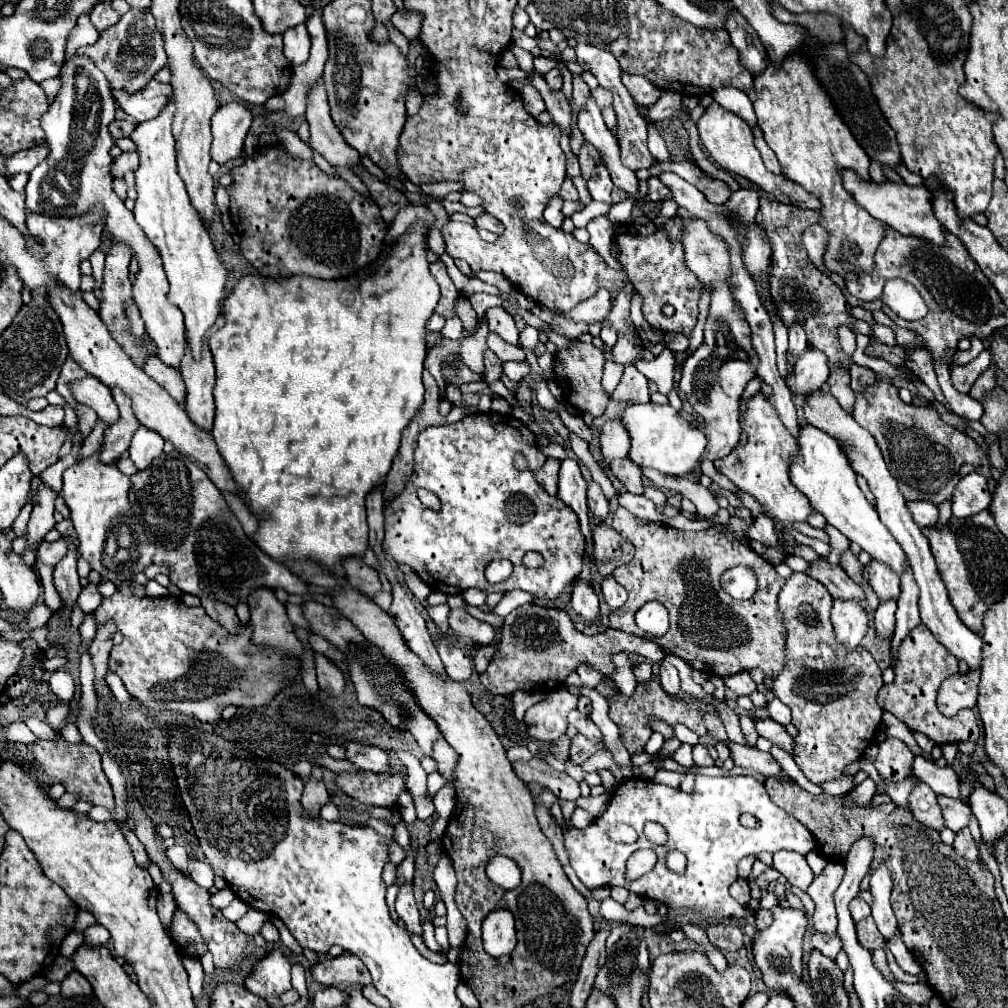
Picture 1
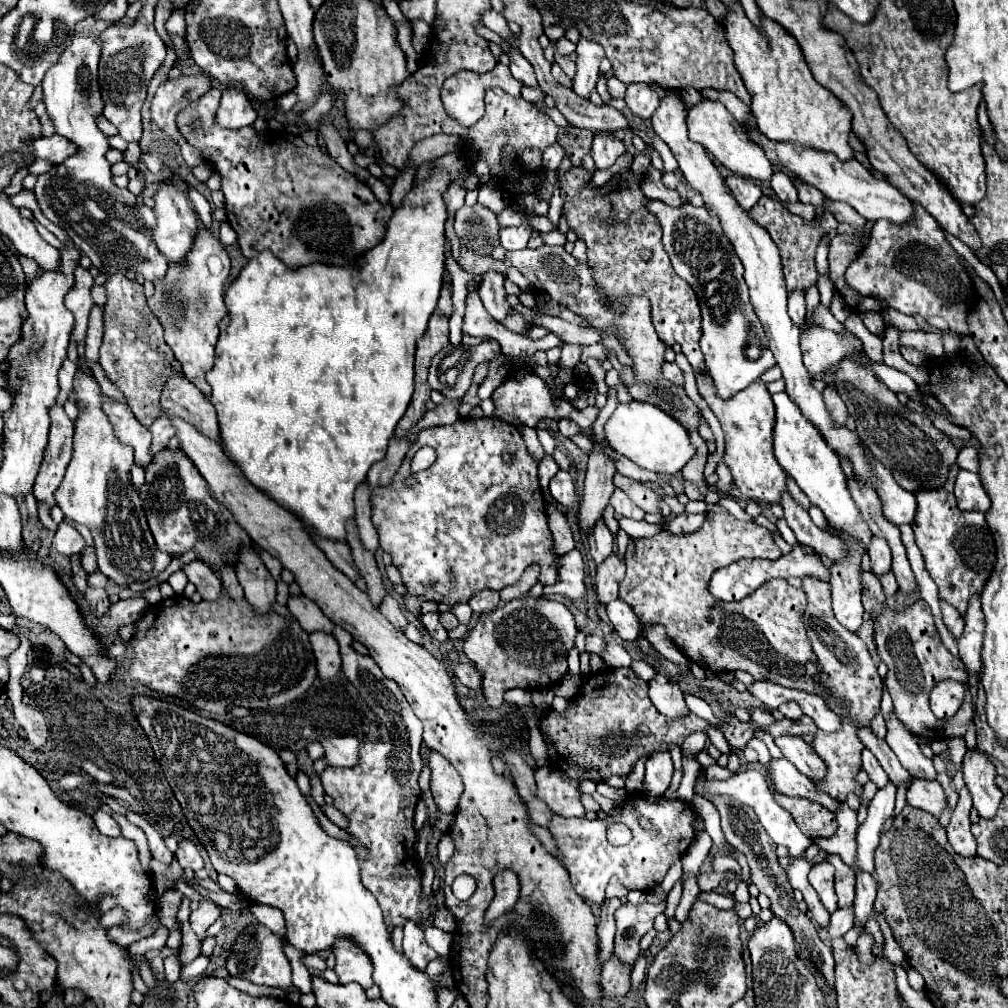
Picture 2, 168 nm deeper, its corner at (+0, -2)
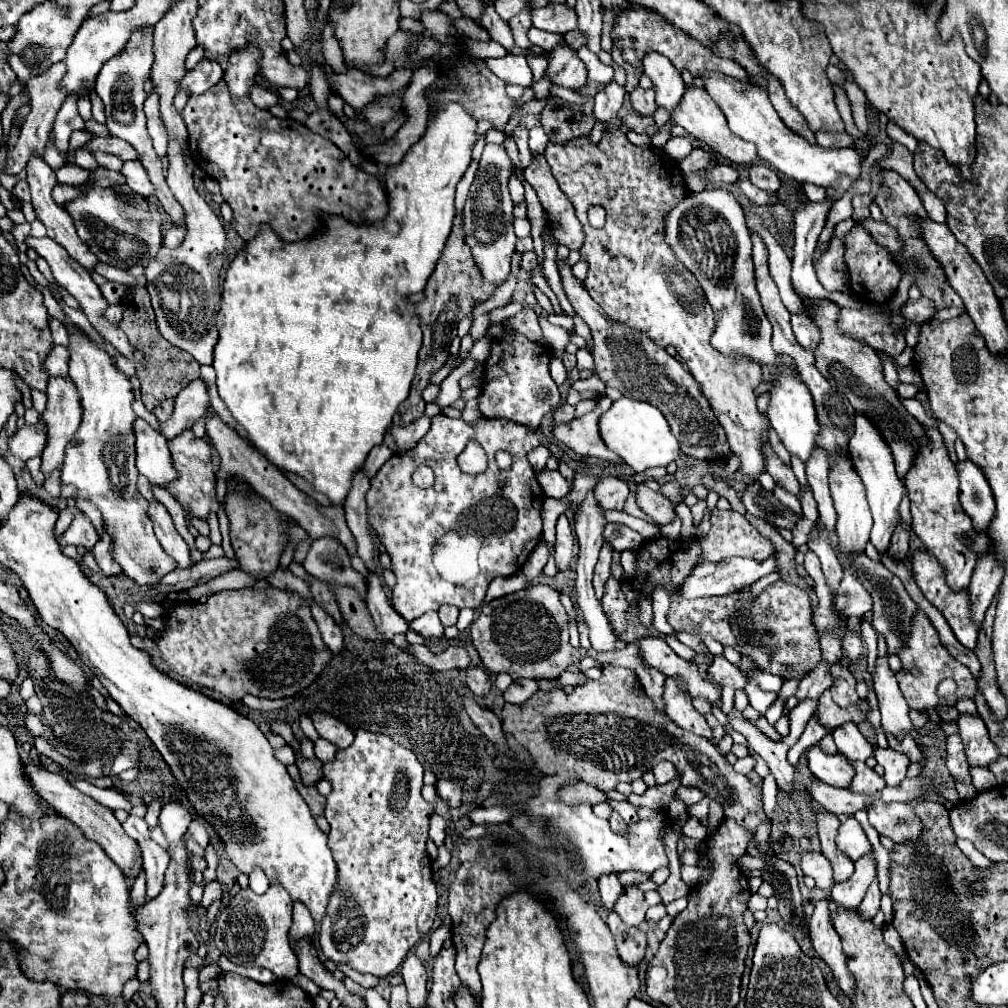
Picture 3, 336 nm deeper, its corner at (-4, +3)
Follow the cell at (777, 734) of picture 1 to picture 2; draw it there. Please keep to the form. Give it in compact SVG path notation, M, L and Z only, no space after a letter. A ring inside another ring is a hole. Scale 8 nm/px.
M780 736L774 742L782 750L784 758L790 760L810 780L820 780L826 774L824 762L816 756L810 744L806 744L800 736Z

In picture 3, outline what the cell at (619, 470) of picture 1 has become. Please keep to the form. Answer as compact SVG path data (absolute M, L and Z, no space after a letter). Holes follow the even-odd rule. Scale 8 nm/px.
M644 483L638 485L638 495L636 495L636 501L638 501L638 507L650 517L654 519L658 525L668 525L676 519L676 511L674 511L674 505L662 497L658 491L652 491L648 489Z

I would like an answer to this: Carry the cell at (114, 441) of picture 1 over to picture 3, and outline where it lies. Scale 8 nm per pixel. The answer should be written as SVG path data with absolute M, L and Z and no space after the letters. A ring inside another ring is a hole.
M128 287L126 297L124 297L124 305L128 307L128 311L124 311L124 319L120 323L120 329L128 335L130 343L140 349L146 355L146 365L136 365L136 373L142 385L142 403L146 405L148 411L152 411L154 407L158 407L164 399L168 397L176 397L190 381L200 377L200 363L186 351L180 351L178 347L174 347L172 343L168 343L154 321L154 311L150 305L150 295L144 287Z

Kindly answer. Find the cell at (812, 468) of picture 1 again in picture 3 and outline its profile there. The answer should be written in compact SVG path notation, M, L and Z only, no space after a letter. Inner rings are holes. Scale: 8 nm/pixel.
M780 365L778 375L774 379L774 385L770 389L770 403L768 403L768 419L772 429L778 433L780 441L786 445L790 455L798 455L800 459L808 461L812 447L816 445L816 435L820 431L820 425L816 421L816 409L812 403L812 395L808 387L802 383L796 369L790 365Z

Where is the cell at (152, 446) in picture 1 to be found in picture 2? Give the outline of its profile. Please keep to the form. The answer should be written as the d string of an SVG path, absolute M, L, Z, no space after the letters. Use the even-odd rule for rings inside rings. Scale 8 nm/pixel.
M158 418L154 420L154 424L148 428L152 434L152 446L150 446L150 454L156 456L162 448L166 448L168 440L174 436L174 428L170 426L168 418Z

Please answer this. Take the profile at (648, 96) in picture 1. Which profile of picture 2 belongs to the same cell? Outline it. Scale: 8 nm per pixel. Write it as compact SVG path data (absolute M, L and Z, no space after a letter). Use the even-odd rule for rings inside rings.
M630 84L624 100L634 114L644 118L652 118L652 114L660 106L660 98L650 84Z

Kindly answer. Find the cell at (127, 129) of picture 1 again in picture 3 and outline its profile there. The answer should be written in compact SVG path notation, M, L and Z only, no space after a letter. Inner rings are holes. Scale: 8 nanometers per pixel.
M90 95L90 101L92 101L92 117L98 121L98 123L104 123L106 117L104 117L104 105L102 105L102 99L98 99L98 95Z

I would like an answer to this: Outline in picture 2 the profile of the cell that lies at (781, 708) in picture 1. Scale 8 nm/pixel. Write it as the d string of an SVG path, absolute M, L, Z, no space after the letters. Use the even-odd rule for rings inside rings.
M786 702L786 704L780 704L778 706L778 710L782 712L782 716L784 718L792 718L792 720L796 720L796 718L800 718L804 712L802 712L802 708L796 704L796 702Z

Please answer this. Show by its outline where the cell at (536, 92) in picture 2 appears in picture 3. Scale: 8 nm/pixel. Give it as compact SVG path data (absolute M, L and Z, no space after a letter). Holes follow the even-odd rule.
M544 51L544 53L540 53L540 55L532 55L532 57L528 57L528 63L530 63L530 69L532 69L532 73L534 73L534 81L538 81L538 79L542 79L542 75L544 75L544 71L546 71L548 53Z

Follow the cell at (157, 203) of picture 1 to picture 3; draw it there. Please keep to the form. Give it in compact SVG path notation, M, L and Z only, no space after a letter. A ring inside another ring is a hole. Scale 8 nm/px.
M172 225L172 227L164 233L164 245L166 245L168 249L180 247L182 241L184 241L184 235L186 235L186 227L184 227L184 225Z

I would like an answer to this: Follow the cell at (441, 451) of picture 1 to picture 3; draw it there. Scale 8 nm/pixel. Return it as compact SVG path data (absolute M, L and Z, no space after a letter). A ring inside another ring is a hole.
M436 415L430 431L414 449L392 455L378 469L366 495L368 521L392 559L396 585L392 587L390 601L402 619L410 623L444 603L476 609L482 605L492 579L510 577L520 571L542 539L542 489L526 459L528 451L538 445L534 429L508 419L466 423ZM470 439L476 439L488 455L488 469L480 475L466 475L456 463ZM496 451L514 453L508 471L496 465ZM420 465L428 465L434 471L434 487L420 489L412 483L412 473ZM498 481L504 481L504 485L500 487ZM434 549L444 549L444 573L434 565L434 557L440 553Z

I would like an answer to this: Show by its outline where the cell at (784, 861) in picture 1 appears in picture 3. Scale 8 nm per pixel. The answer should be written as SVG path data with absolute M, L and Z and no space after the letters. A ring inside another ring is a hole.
M826 899L816 903L814 915L810 919L810 933L808 933L814 951L820 955L820 959L832 969L832 975L842 989L842 993L852 999L856 993L856 981L850 975L850 969L846 967L846 955L842 953L840 937L834 931L830 913L828 913L828 903Z

